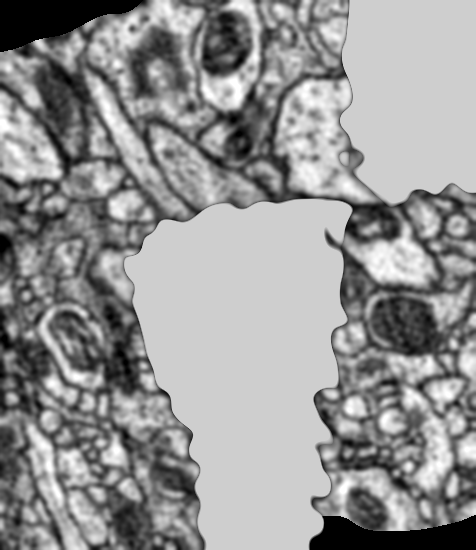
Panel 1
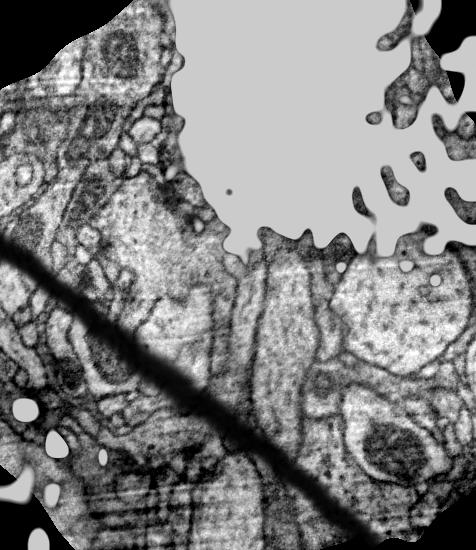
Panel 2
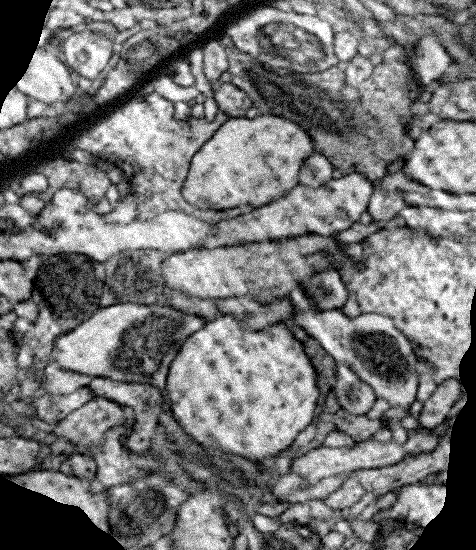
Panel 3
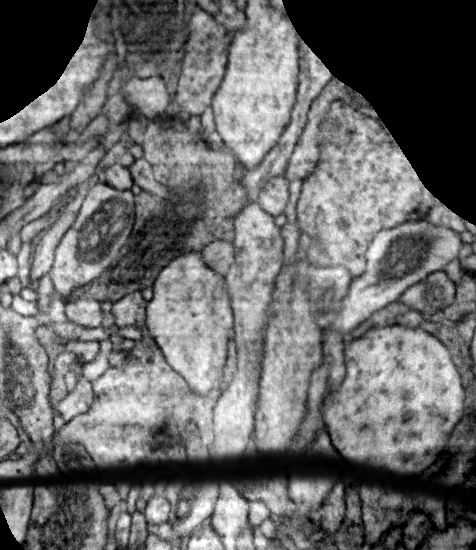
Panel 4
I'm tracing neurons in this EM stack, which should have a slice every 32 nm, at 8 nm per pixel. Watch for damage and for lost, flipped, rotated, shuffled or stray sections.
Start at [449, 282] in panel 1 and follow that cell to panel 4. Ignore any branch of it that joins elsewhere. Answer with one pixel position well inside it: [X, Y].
[329, 518]

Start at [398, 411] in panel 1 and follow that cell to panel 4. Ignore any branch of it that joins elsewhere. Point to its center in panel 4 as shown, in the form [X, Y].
[156, 511]

